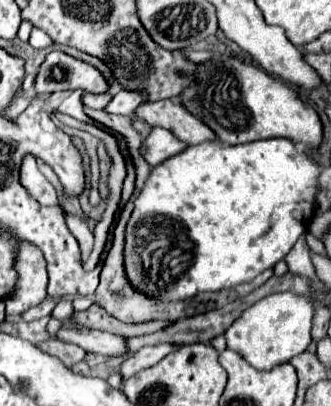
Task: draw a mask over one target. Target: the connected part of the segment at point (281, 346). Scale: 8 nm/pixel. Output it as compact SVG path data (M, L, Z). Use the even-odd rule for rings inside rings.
M281 292L265 296L263 300L249 306L225 332L227 348L241 354L255 370L271 370L271 366L279 366L299 356L311 344L311 320L313 320L315 300Z

